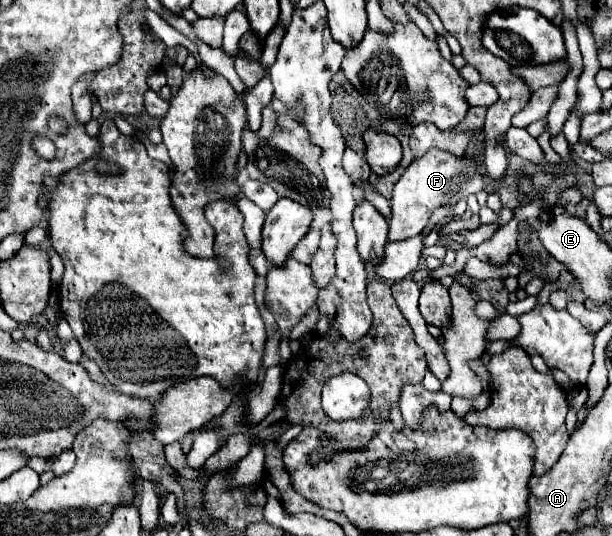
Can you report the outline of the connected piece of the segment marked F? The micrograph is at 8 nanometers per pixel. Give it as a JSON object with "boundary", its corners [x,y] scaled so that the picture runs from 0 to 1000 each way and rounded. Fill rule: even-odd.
{"boundary":[[[701,280],[688,295],[681,295],[652,340],[642,351],[639,369],[639,410],[636,410],[636,448],[665,448],[685,437],[704,403],[704,396],[717,384],[740,384],[750,369],[763,369],[766,362],[779,362],[792,351],[792,332],[786,328],[786,299],[783,295],[747,295],[724,280]]]}

